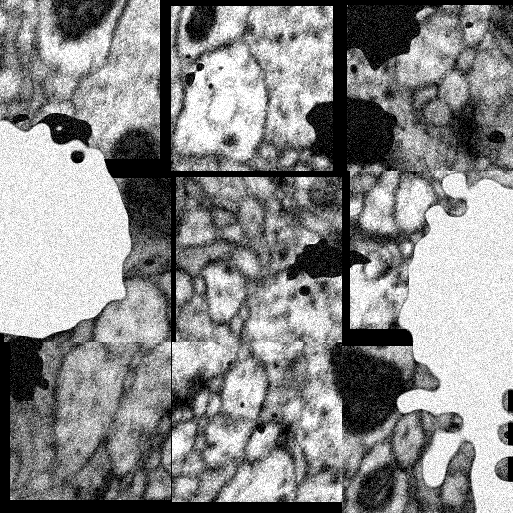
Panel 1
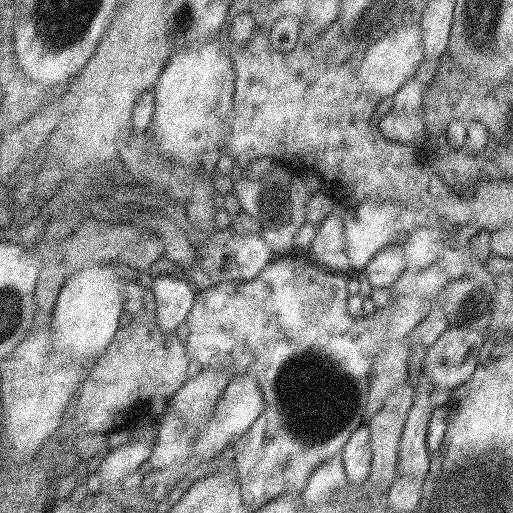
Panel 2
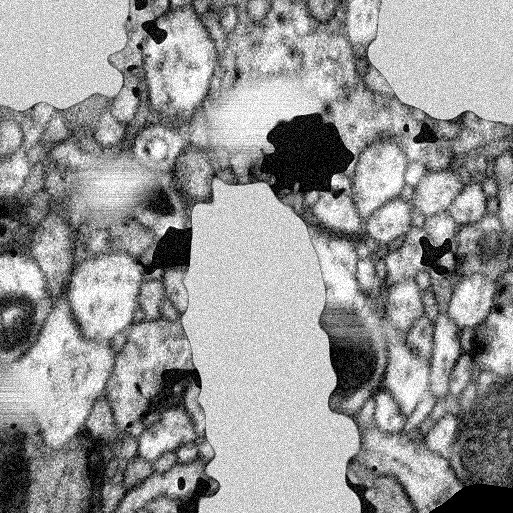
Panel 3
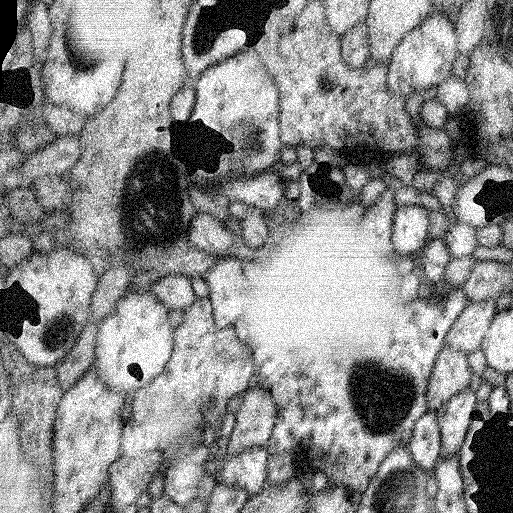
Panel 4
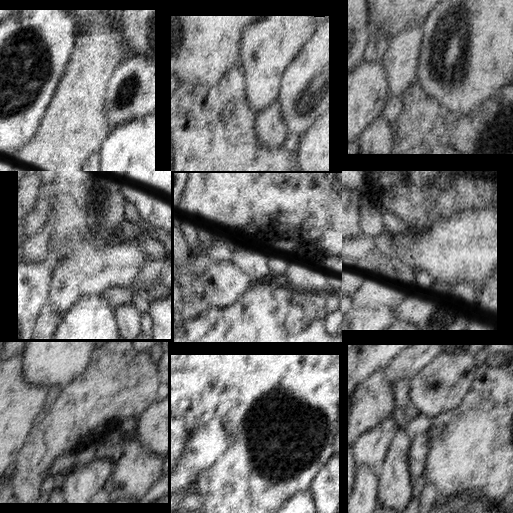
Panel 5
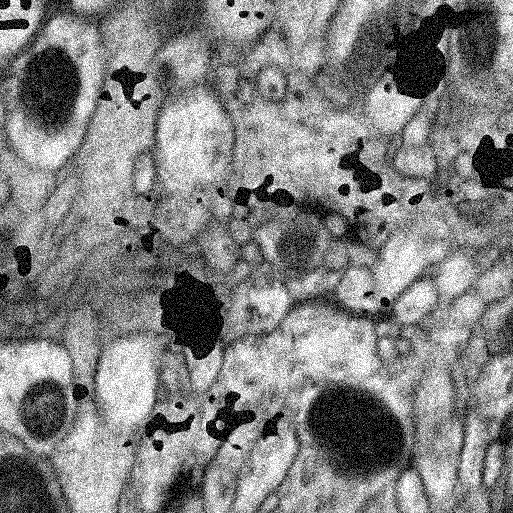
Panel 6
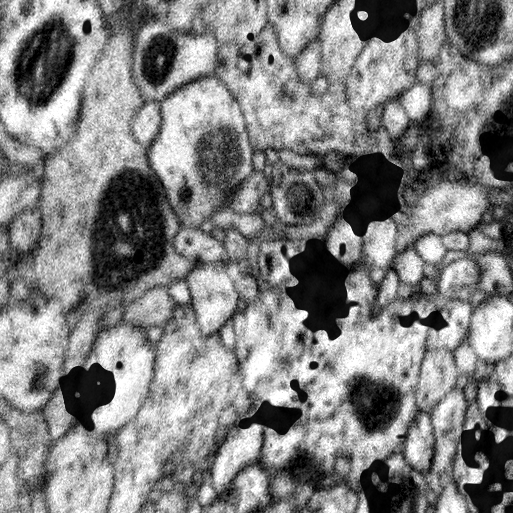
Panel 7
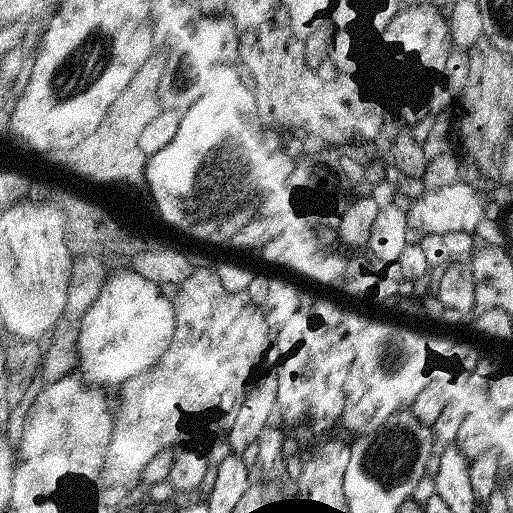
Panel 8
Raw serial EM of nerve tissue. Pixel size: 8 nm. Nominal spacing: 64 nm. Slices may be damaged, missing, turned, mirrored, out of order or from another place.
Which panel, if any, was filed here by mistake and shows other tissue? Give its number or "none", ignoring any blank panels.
none

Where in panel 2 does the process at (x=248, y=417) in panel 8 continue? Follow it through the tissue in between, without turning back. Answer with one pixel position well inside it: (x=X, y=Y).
(x=199, y=396)

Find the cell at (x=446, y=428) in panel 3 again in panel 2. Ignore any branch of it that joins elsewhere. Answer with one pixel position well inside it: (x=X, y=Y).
(x=404, y=495)

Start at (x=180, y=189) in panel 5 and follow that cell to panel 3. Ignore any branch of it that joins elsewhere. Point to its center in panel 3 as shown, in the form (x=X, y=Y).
(x=180, y=56)

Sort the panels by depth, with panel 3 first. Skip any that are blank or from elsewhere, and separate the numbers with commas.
3, 6, 2, 5, 1, 4, 7, 8

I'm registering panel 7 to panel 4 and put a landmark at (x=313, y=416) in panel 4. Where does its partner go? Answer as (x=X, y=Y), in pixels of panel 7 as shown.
(x=307, y=422)

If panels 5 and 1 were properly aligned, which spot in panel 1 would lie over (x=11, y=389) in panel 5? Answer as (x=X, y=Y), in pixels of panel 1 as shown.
(x=100, y=347)

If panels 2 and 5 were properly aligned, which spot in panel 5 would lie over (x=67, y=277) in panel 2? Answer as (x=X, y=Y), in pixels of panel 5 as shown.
(x=70, y=302)

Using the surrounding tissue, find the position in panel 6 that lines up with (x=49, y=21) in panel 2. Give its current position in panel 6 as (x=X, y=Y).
(x=34, y=113)

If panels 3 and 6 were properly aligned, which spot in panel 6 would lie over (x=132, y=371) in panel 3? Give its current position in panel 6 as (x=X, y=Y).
(x=155, y=456)

